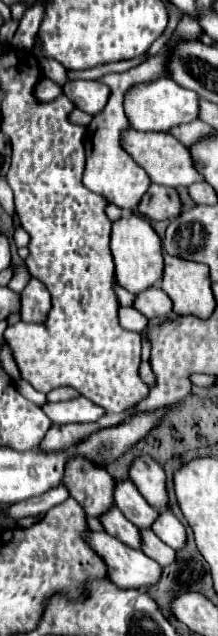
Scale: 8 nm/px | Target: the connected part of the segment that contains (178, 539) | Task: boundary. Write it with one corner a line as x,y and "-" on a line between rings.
160,513
158,519
160,519
160,521
154,523
152,531
154,531
166,545
170,545
174,551
184,549
184,545
186,545
186,529
184,529
184,525
182,525
172,513

